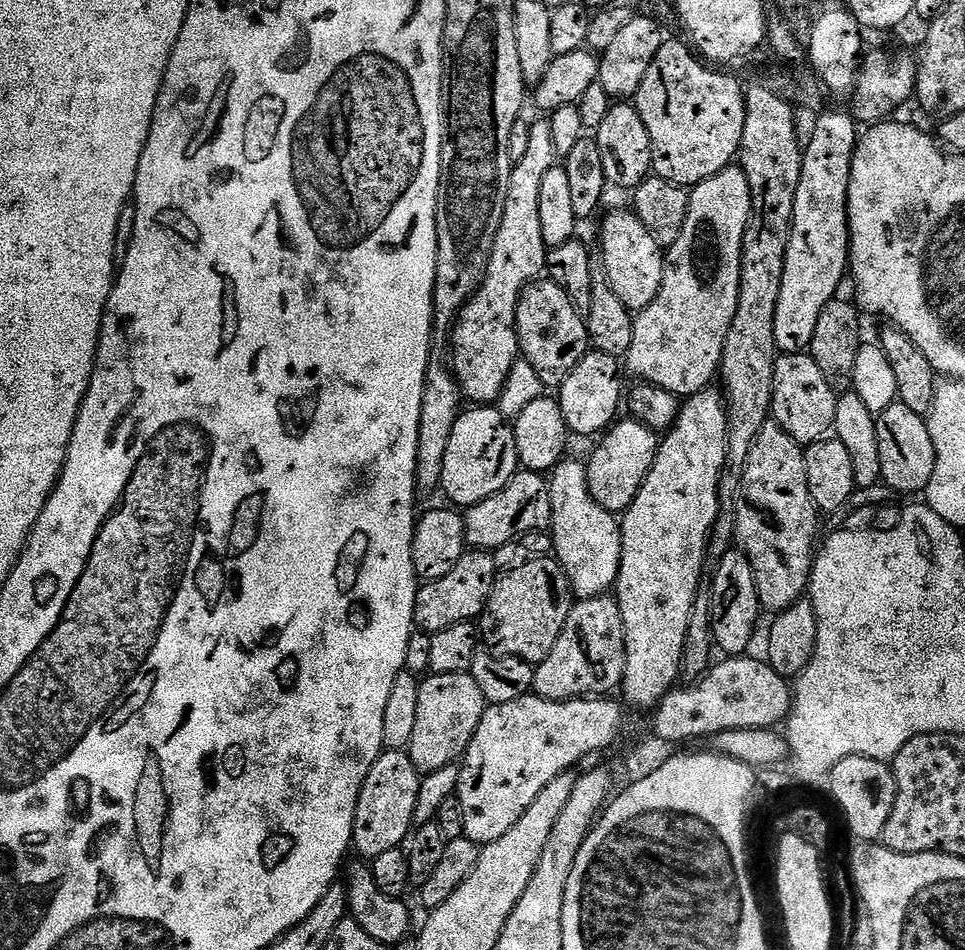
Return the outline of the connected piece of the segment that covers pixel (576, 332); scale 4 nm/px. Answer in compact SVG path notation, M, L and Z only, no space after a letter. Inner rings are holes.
M544 281L528 284L517 297L517 343L523 359L533 366L545 387L556 388L585 358L592 340L589 325L568 292L556 281Z

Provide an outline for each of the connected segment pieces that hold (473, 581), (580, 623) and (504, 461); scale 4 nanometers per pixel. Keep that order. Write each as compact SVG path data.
M471 549L456 562L452 572L434 581L429 598L424 597L417 603L415 623L417 627L428 630L430 634L452 627L454 624L472 622L479 619L487 609L487 602L498 579L496 560L493 553L481 549Z
M605 594L581 599L579 603L563 621L564 630L552 653L536 668L534 692L546 700L604 698L623 685L627 650L623 614L617 601Z
M472 406L469 409L456 419L442 467L445 494L454 503L461 504L464 510L503 492L518 472L516 433L510 420L496 406Z

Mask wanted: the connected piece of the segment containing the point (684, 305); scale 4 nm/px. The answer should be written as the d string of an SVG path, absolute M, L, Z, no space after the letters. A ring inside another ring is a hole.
M729 166L723 168L718 174L714 174L710 178L706 178L698 185L695 185L690 192L690 203L688 206L688 211L686 213L686 224L690 229L692 228L709 228L708 236L712 240L724 240L724 269L717 274L716 277L708 276L704 277L704 268L699 264L696 259L699 258L700 252L696 249L696 240L694 237L688 233L688 230L681 231L678 239L675 241L676 244L676 253L673 256L670 256L670 263L667 265L665 274L664 274L664 287L660 290L660 297L654 301L650 307L643 309L635 317L634 326L633 326L633 342L630 346L627 355L626 355L626 364L629 369L637 368L640 371L639 379L641 381L657 384L660 388L665 388L668 392L673 392L676 396L681 398L687 398L693 396L695 392L705 391L709 387L708 384L712 379L717 379L718 373L722 368L722 361L724 358L724 343L728 340L728 333L732 330L732 320L736 316L736 311L738 310L738 304L742 301L741 292L740 292L740 265L742 263L742 249L744 247L744 237L749 231L750 223L748 224L748 219L751 221L754 216L754 197L752 194L752 187L748 181L748 176L744 173L743 167L740 166Z

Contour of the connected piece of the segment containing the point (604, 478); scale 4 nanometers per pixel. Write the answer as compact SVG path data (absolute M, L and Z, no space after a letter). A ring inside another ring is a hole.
M634 418L615 423L603 439L602 446L588 460L588 488L598 503L613 514L622 514L636 500L641 486L656 463L660 438L652 428Z

